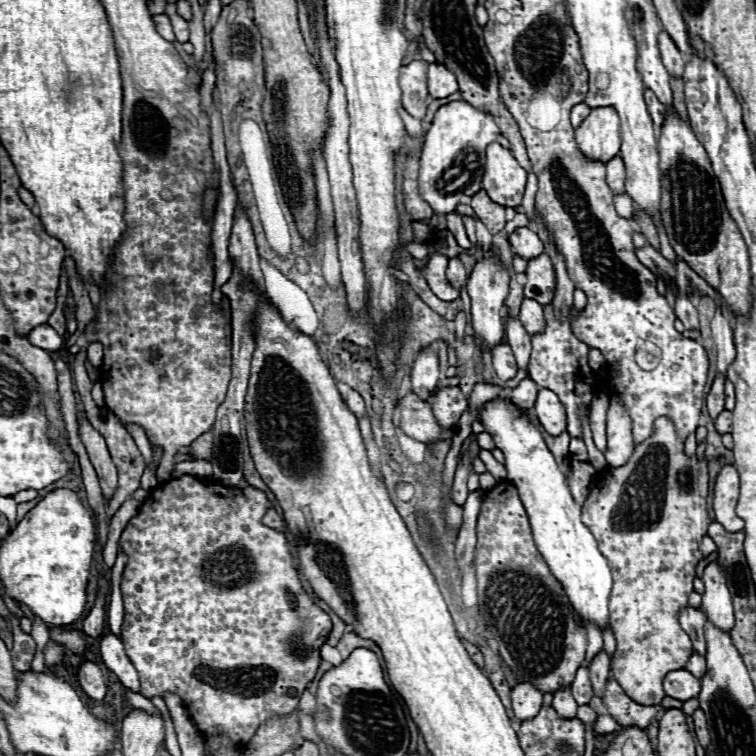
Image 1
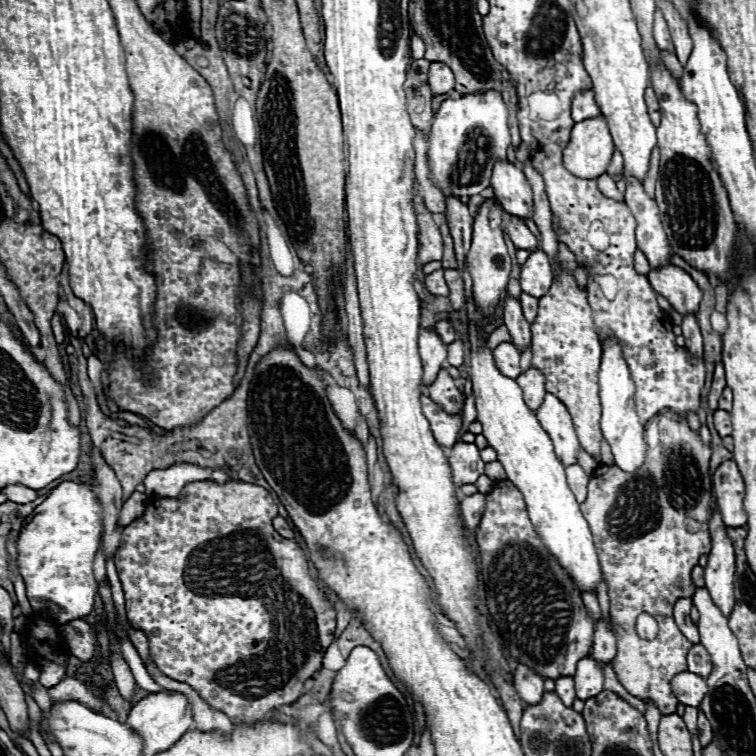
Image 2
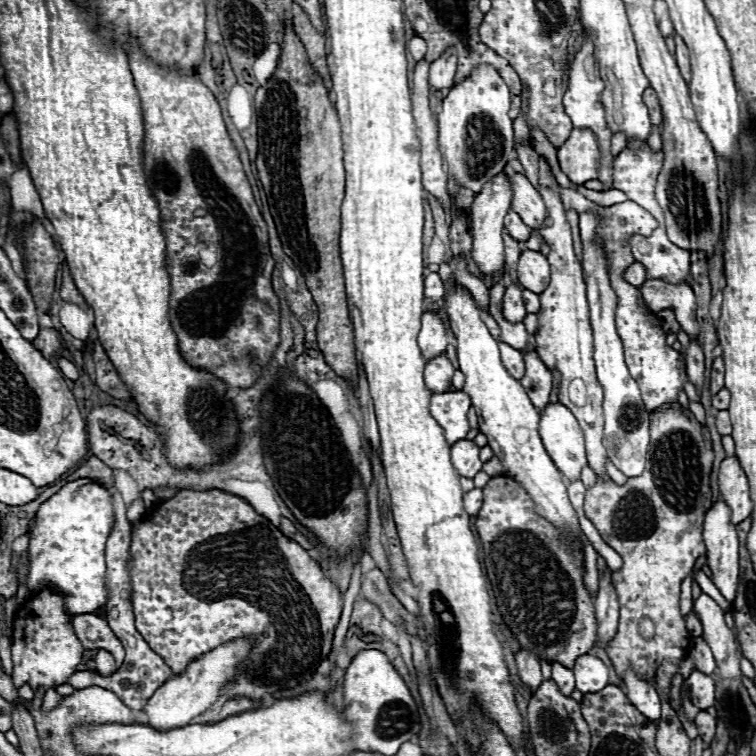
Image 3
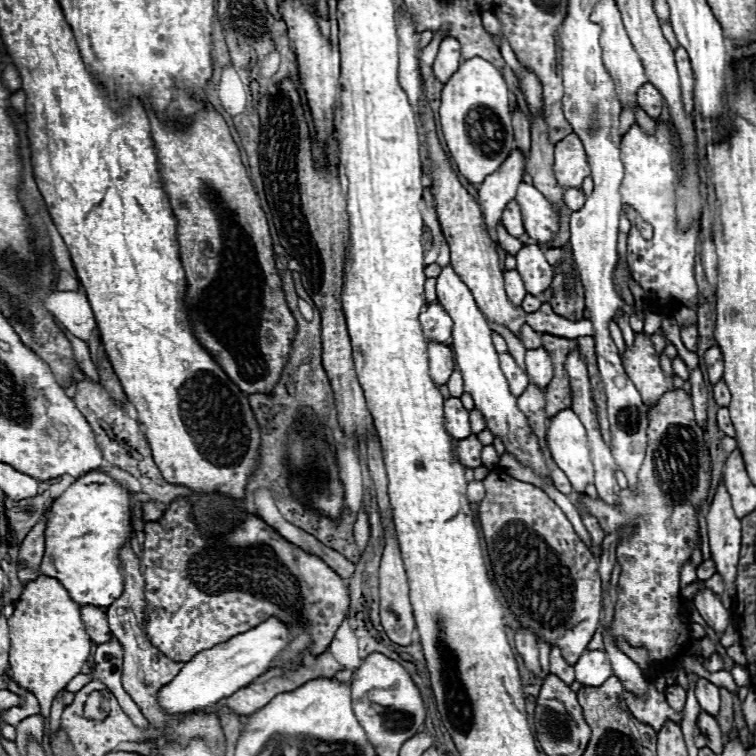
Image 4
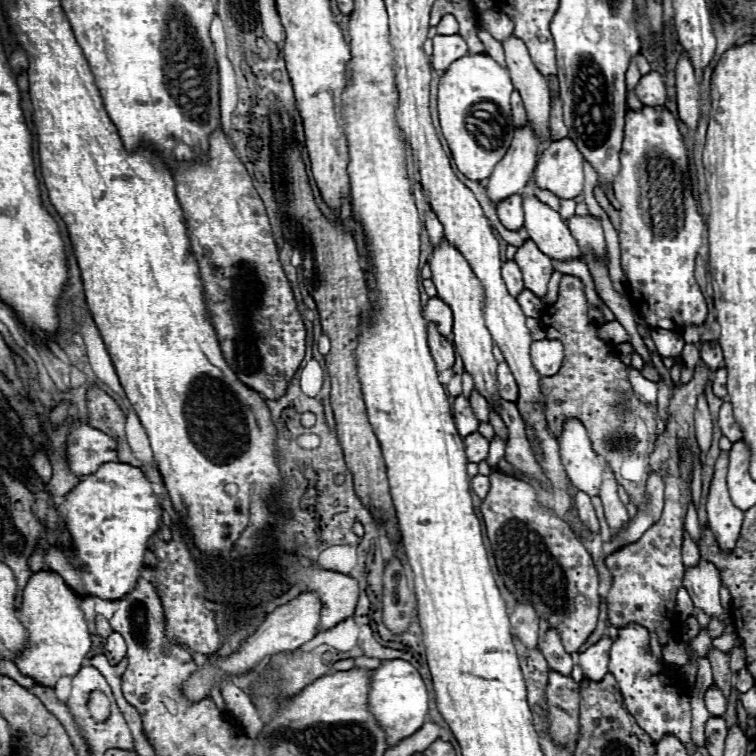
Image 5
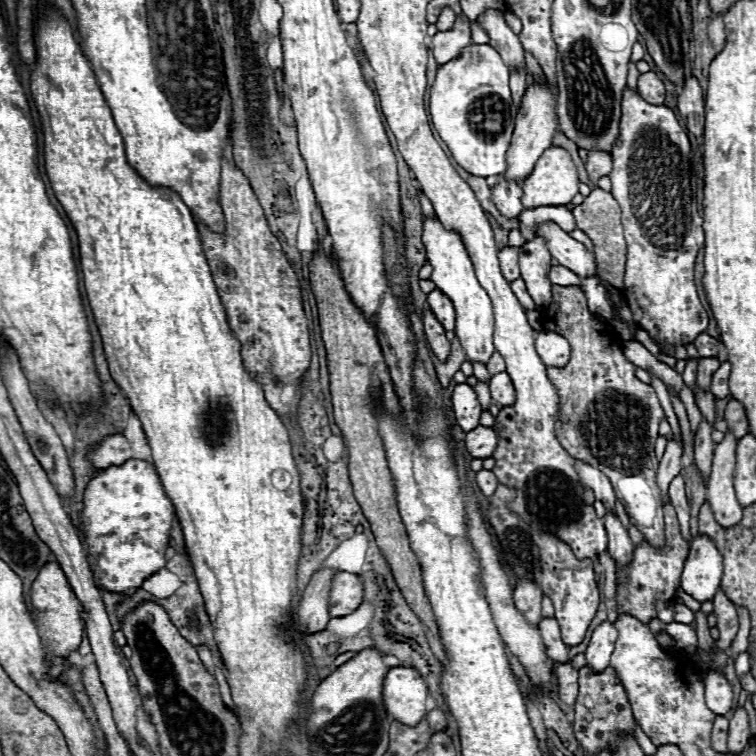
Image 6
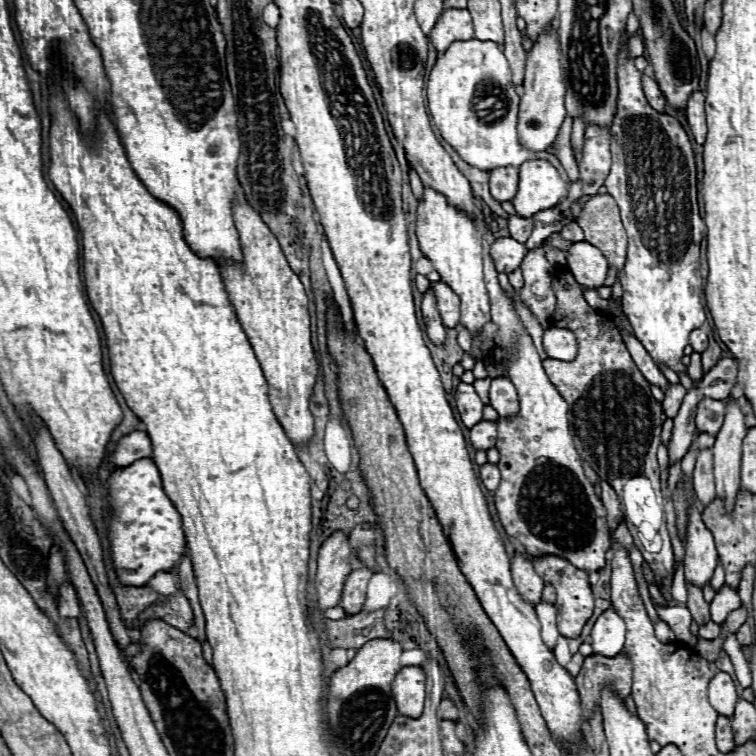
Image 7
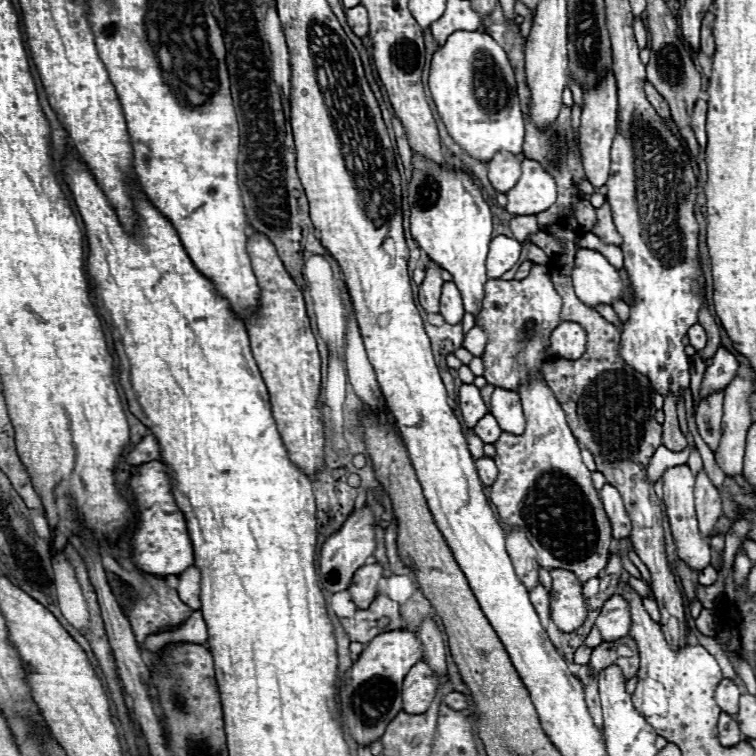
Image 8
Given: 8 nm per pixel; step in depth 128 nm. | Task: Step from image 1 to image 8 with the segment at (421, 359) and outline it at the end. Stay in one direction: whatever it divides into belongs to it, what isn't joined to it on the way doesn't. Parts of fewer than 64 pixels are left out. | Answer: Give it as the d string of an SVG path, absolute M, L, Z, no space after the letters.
M444 282L440 298L440 314L448 324L460 324L464 316L464 306L458 288L452 282Z

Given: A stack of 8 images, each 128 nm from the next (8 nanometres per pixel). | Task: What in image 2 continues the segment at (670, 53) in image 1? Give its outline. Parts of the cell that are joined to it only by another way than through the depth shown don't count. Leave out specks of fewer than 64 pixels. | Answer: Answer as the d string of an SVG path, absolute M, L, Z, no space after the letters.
M656 10L654 14L654 40L658 44L660 50L666 50L666 52L674 52L674 44L670 40L670 32L668 32L668 26L662 18L662 12Z

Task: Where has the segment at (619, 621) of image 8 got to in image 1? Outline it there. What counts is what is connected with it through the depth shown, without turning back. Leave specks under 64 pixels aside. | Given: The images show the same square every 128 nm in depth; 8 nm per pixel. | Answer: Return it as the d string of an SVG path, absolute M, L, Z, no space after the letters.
M578 668L576 678L572 682L572 694L576 698L576 702L580 706L588 704L592 698L592 686L590 686L590 676L588 676L588 668Z

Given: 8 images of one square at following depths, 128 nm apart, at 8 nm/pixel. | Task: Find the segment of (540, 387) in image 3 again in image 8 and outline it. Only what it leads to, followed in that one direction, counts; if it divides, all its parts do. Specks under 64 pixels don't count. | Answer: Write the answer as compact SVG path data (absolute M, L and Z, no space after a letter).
M560 322L550 334L550 350L556 358L578 360L586 352L586 332L576 322Z

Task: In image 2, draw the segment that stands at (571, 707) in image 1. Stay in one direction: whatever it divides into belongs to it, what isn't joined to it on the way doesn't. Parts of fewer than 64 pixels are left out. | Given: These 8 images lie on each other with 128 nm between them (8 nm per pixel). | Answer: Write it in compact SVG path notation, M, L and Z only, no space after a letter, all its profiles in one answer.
M562 676L556 680L556 694L558 698L570 708L572 702L576 700L576 692L574 692L574 680L568 676Z

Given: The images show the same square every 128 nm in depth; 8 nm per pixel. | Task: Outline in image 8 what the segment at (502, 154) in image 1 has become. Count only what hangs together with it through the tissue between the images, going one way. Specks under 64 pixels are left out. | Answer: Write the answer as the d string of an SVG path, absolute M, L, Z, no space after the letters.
M588 248L576 252L572 280L576 296L592 308L596 304L612 304L612 300L620 300L626 290L618 270L600 252Z

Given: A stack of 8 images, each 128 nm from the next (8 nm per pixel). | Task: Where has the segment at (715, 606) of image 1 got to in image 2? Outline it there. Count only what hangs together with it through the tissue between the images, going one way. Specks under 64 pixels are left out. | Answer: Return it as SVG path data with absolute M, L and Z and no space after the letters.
M714 512L710 518L710 536L712 550L708 554L708 564L704 568L706 590L710 592L714 604L724 616L730 616L734 608L734 548L726 536L726 526L720 518L720 512Z

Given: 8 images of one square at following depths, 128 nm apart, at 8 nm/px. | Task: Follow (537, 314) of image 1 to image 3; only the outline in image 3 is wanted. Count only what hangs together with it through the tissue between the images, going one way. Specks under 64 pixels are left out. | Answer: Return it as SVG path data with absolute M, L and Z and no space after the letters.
M524 290L524 292L522 292L522 298L524 298L524 304L526 304L528 314L536 314L536 312L540 310L538 294L534 294L534 292L530 292L530 290Z

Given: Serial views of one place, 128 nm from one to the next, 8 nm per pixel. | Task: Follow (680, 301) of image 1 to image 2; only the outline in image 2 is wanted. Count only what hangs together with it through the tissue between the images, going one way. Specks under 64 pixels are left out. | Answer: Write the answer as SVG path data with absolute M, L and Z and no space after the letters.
M684 314L682 330L684 330L688 352L692 356L702 356L702 334L700 334L700 328L698 328L698 322L696 322L694 314Z

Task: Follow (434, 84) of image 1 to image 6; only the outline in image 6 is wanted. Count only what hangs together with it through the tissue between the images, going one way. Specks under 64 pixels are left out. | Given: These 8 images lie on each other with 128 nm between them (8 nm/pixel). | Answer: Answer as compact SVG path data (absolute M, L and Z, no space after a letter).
M462 16L462 18L456 18L452 30L434 34L432 54L438 64L446 64L454 56L458 56L458 52L462 52L466 44L470 44L470 20Z

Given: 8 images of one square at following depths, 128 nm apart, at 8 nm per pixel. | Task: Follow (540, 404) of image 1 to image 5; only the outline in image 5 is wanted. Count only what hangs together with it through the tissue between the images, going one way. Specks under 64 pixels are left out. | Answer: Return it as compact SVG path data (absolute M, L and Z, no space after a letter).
M566 418L558 444L560 458L572 486L588 496L596 496L602 484L602 464L598 454L590 448L590 438L584 424L580 420Z

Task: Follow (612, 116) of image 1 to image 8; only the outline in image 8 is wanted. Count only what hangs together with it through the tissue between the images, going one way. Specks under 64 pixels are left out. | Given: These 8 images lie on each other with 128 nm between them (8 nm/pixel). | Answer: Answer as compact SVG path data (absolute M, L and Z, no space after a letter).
M522 160L522 176L506 194L506 210L514 216L534 216L556 202L554 178L536 160Z

